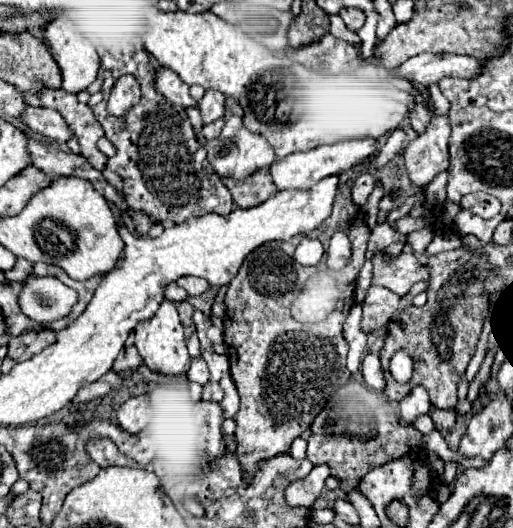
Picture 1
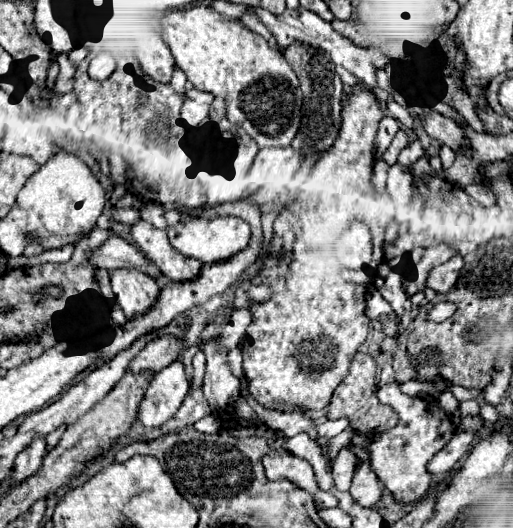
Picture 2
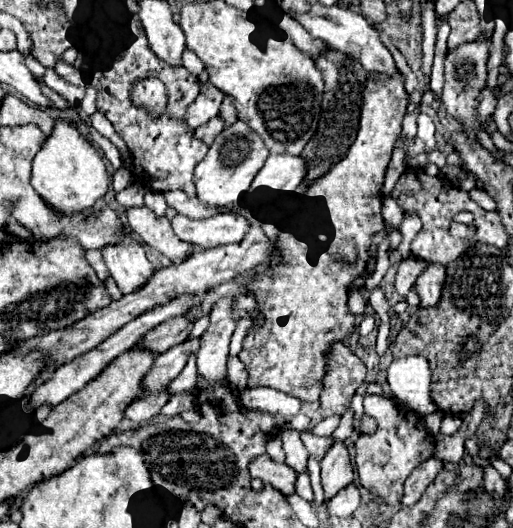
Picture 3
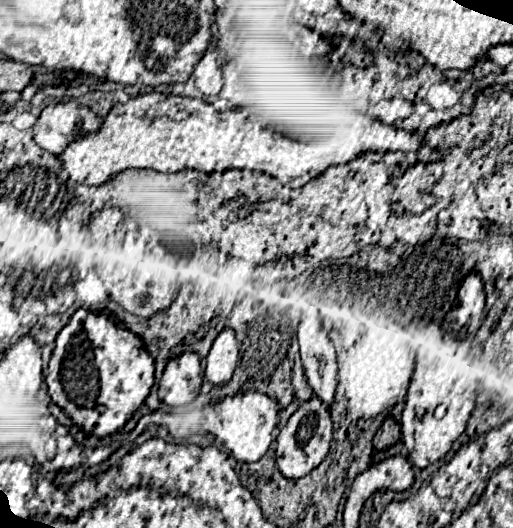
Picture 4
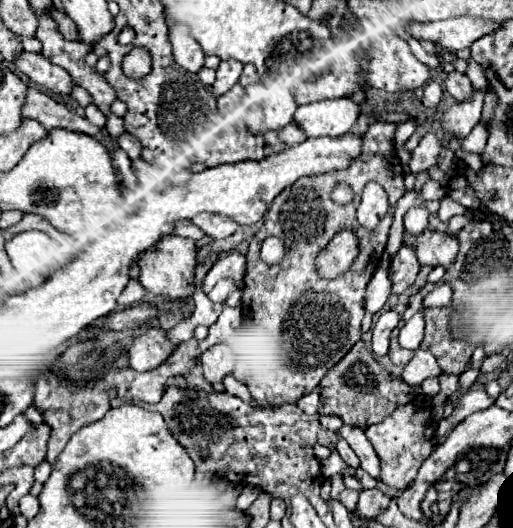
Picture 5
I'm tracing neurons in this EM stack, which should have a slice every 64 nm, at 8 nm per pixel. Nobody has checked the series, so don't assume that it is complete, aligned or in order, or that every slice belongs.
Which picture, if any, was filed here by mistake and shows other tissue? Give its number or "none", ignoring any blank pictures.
4

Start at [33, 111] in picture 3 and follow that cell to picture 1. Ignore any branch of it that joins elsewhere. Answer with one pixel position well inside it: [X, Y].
[55, 164]

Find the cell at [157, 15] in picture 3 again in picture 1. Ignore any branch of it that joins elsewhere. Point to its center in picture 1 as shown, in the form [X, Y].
[174, 89]

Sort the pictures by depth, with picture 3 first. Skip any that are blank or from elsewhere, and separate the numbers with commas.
3, 2, 5, 1

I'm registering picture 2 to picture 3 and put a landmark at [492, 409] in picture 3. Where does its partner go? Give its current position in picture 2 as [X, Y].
[511, 383]

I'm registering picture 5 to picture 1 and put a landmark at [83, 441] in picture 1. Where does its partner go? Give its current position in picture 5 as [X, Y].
[90, 378]

